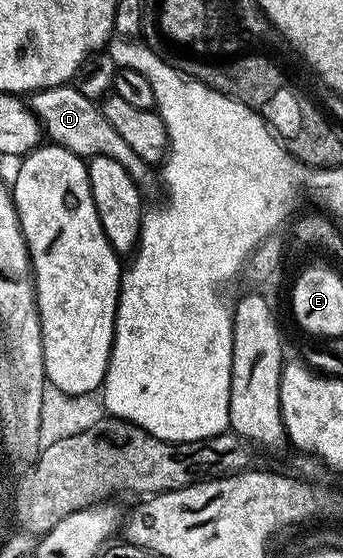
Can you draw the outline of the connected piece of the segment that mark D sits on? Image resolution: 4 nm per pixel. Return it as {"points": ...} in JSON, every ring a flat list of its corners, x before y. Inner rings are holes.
{"points":[[73,83,56,85,50,89,39,89,28,98,27,104,40,121,44,136,52,144,61,145,82,159,91,157,115,159,115,163,123,163,123,167,127,167,131,179,137,186,144,186,144,181,151,173,150,166,141,161,139,155,131,151,131,147,127,147,119,131,115,131,115,127,107,123,100,108,86,95,81,94]]}

